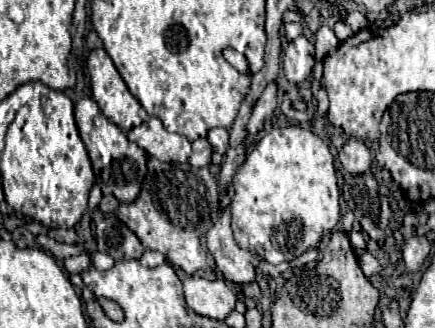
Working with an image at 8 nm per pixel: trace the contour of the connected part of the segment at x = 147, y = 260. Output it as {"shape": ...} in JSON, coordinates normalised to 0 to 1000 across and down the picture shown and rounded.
{"shape":[[[338,762],[329,780],[324,780],[324,793],[320,793],[329,811],[343,811],[343,817],[356,817],[356,811],[366,811],[366,805],[375,805],[379,799],[379,780],[370,774],[370,768],[352,768],[352,762]]]}

